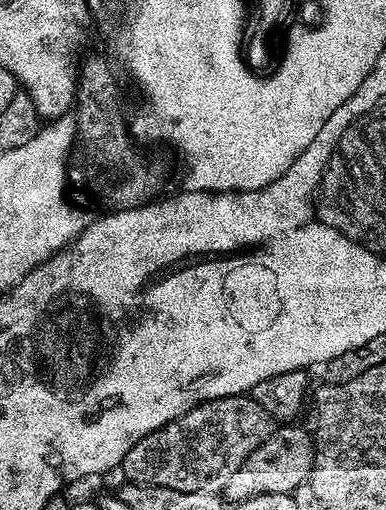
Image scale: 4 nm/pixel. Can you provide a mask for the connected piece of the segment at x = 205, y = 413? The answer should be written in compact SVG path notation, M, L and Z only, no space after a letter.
M251 395L223 396L196 404L182 418L146 434L142 442L134 446L126 454L122 465L123 479L130 484L149 484L166 490L182 490L183 492L215 492L223 493L226 482L230 482L234 472L270 438L274 431L273 421L266 415Z

